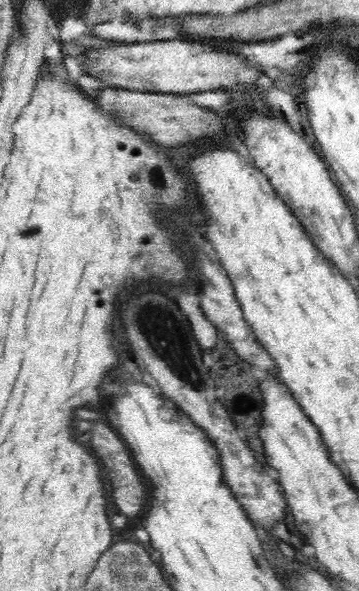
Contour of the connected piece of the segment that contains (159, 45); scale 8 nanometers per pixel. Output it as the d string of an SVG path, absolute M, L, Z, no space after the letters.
M100 39L97 45L83 53L83 65L86 71L79 79L79 86L92 98L97 97L101 89L178 95L225 91L237 85L253 87L261 75L272 74L271 71L265 73L259 66L247 64L229 52L221 52L218 44L173 40L125 44Z

